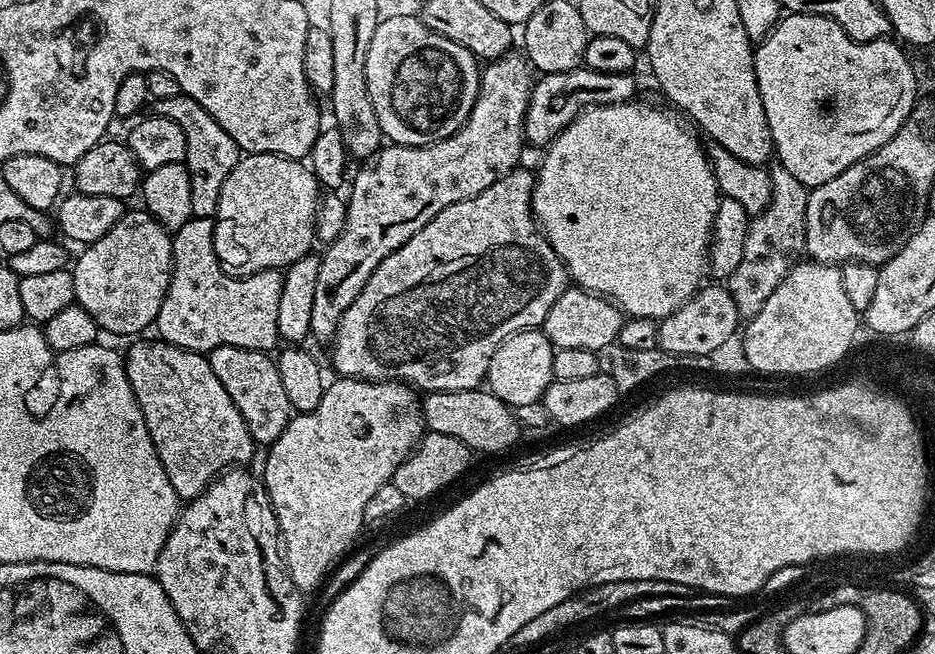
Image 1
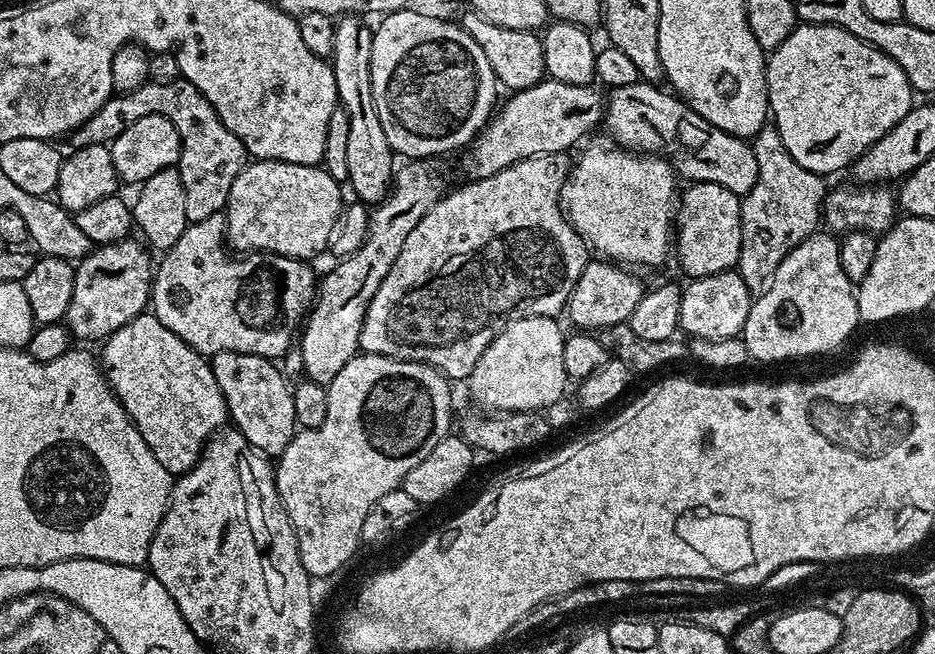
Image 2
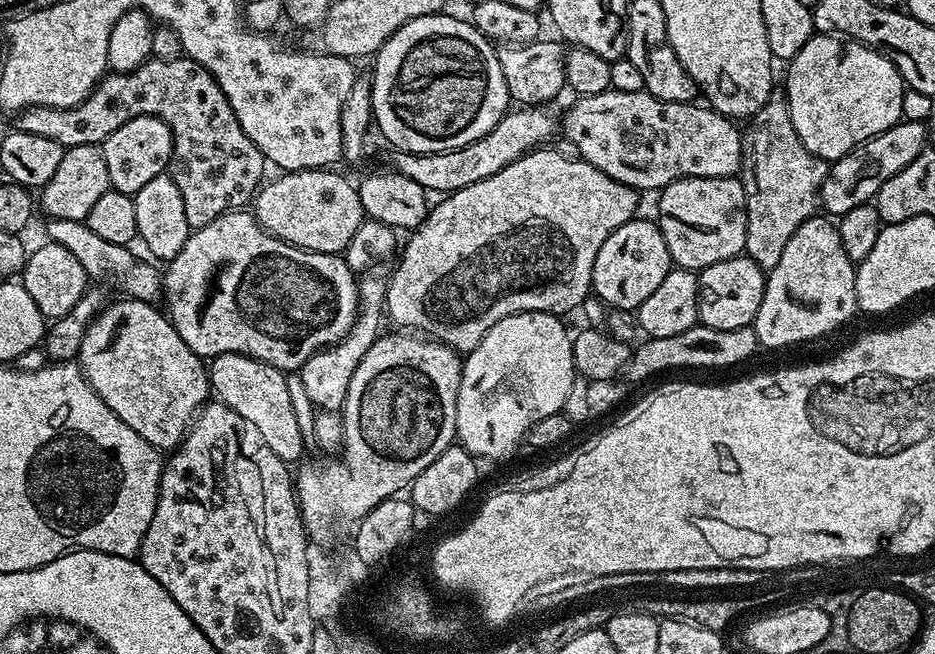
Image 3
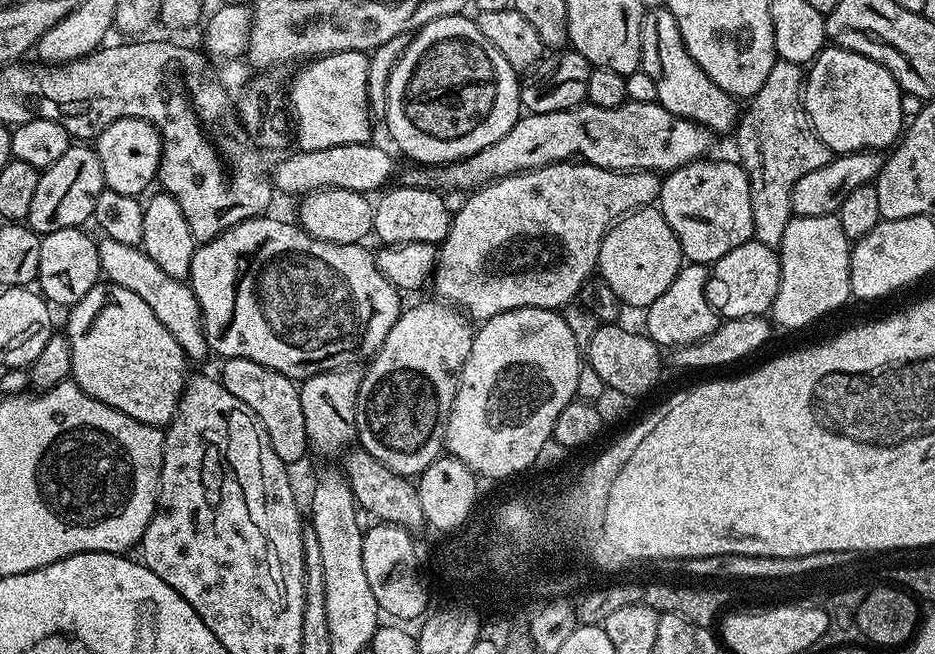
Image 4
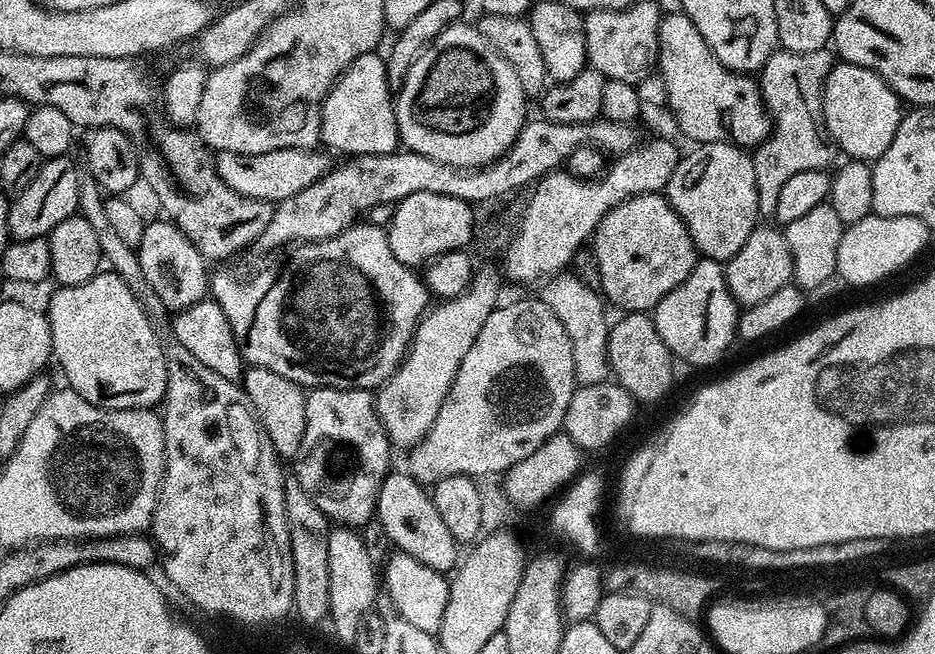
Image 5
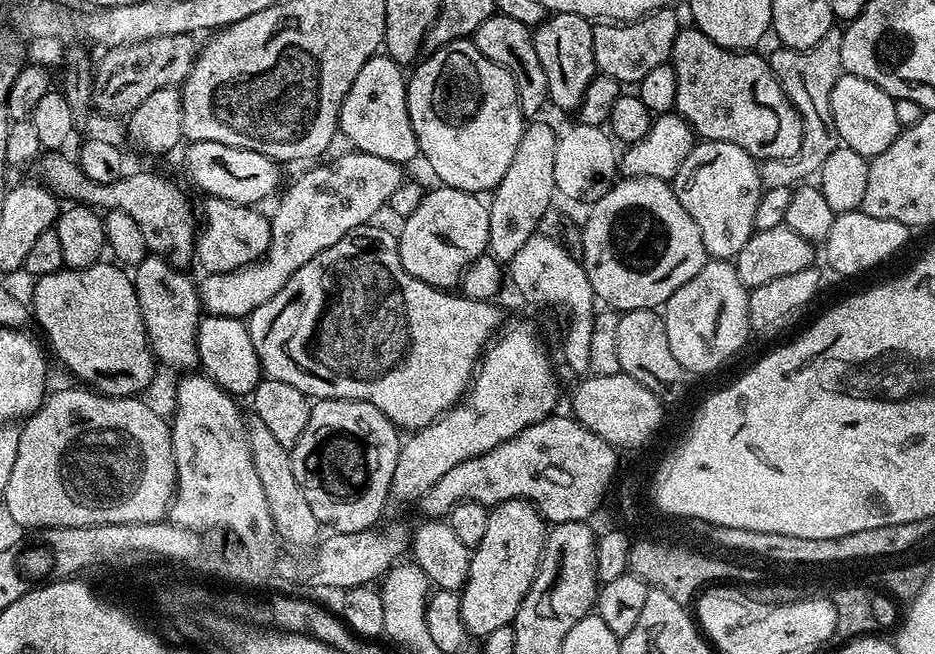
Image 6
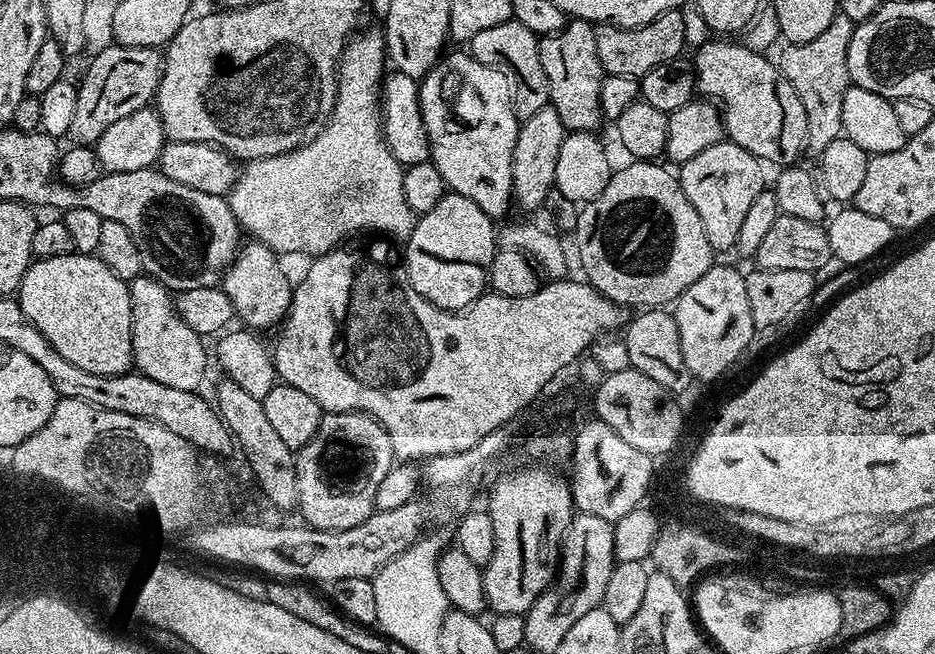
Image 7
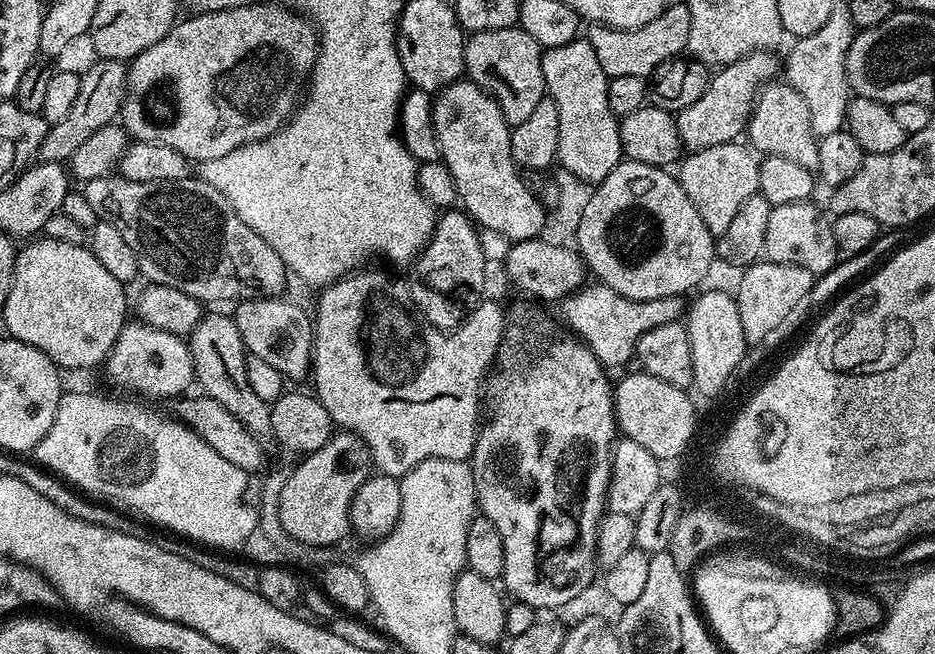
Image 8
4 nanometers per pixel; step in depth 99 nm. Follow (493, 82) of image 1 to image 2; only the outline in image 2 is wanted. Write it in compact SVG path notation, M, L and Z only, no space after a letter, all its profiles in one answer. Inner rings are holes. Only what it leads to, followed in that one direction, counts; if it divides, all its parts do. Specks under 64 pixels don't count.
M412 158L395 169L390 191L379 204L371 209L368 217L368 238L354 254L343 257L329 270L318 284L318 307L307 317L298 336L298 347L304 363L303 375L309 380L327 386L360 352L360 335L370 298L378 290L382 278L394 266L394 258L402 254L406 234L422 222L422 218L445 195L444 180L432 169L428 158Z

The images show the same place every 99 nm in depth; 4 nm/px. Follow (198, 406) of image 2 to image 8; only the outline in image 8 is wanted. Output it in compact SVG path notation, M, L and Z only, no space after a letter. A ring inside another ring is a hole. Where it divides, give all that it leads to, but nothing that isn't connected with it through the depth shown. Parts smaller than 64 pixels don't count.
M36 238L16 254L14 282L6 302L2 305L7 335L21 340L49 356L61 370L67 368L97 368L107 360L118 334L130 316L130 300L124 297L125 285L114 274L102 267L94 258L91 247L70 242L54 242L47 238Z

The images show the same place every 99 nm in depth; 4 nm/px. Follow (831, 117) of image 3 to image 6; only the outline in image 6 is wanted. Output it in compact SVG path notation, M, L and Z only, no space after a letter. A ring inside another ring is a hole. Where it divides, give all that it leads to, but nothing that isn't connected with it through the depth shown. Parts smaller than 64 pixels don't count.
M841 74L838 82L834 82L834 90L830 94L830 110L834 114L834 126L840 135L841 145L858 150L858 154L869 158L882 154L882 150L886 150L886 146L890 146L890 142L894 142L896 135L902 131L896 108L897 101L886 94L886 90L857 76Z

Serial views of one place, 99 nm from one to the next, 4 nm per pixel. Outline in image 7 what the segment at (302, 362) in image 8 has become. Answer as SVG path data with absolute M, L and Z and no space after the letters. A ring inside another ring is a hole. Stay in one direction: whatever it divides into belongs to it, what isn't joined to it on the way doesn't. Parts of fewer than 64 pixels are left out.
M248 243L237 251L235 260L225 268L222 287L230 298L233 313L244 323L241 325L252 330L275 329L292 308L294 284L293 281L288 281L287 274L280 269L280 264L276 261L279 260L277 253L262 243Z

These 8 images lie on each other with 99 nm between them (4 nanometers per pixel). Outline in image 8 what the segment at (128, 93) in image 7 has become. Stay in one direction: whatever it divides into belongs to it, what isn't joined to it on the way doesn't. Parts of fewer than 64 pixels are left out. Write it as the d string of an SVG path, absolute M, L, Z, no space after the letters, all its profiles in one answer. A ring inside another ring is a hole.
M97 59L89 72L80 77L78 99L75 100L74 106L70 106L70 114L66 114L66 118L49 127L46 138L43 139L42 146L37 152L39 159L42 162L56 163L69 161L86 138L90 138L90 134L102 130L102 126L113 123L119 117L127 88L128 69L121 61Z

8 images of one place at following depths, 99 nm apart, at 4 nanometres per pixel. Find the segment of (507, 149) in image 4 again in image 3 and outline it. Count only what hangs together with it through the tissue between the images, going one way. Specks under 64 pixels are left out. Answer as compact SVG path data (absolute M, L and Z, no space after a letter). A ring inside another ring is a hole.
M609 88L607 92L602 94L590 94L589 96L581 96L573 99L573 104L569 106L568 113L562 116L562 136L569 140L574 147L577 148L579 159L584 160L590 166L594 166L598 170L602 170L602 174L606 174L610 178L614 178L618 182L622 182L626 186L643 190L643 188L653 188L659 190L665 188L670 182L681 180L682 178L690 178L697 176L698 178L726 178L727 176L736 176L741 171L744 155L742 154L742 132L733 121L729 120L720 112L712 111L711 107L703 106L699 108L699 103L689 102L679 104L678 102L666 102L654 98L648 92L623 92L622 90L614 90Z

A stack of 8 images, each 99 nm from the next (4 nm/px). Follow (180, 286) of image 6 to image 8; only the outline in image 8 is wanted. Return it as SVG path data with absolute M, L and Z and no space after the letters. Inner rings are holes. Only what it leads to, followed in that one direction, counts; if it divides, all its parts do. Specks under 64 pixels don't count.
M139 322L125 323L102 368L108 371L109 378L118 387L128 392L169 401L183 397L189 391L187 388L193 387L196 375L192 365L192 351L188 349L185 337Z

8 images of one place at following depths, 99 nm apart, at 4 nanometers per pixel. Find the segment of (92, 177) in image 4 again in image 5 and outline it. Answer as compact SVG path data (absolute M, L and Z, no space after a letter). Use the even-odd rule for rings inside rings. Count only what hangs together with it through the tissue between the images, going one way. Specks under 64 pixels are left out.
M71 155L45 159L38 170L38 178L26 186L8 206L8 234L12 240L29 240L35 236L47 237L58 222L77 215L80 204L80 172Z

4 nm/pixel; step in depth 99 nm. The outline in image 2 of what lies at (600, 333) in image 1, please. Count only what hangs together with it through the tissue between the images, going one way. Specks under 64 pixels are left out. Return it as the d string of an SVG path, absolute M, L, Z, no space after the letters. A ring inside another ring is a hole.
M604 258L589 259L568 299L566 317L573 324L571 327L576 330L601 330L628 323L634 314L634 306L638 306L646 291L646 285L632 272L635 271Z

